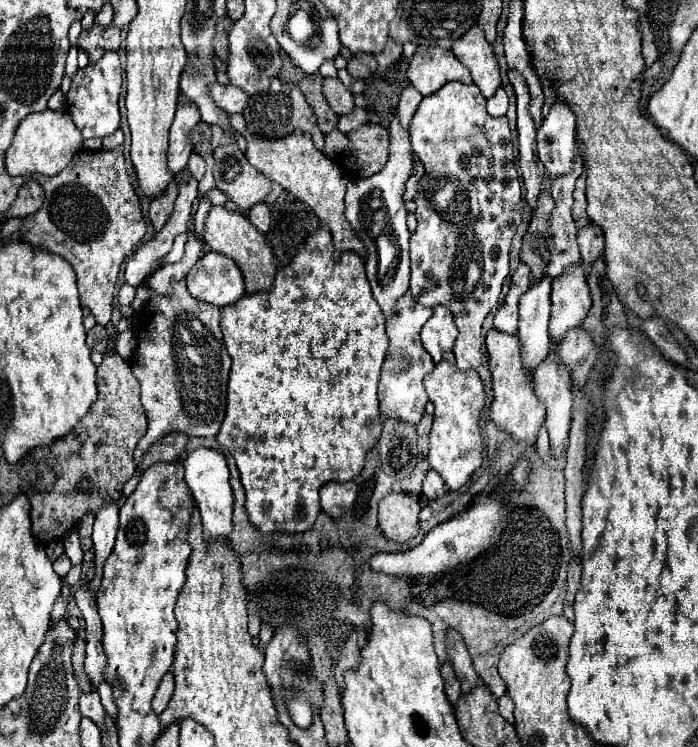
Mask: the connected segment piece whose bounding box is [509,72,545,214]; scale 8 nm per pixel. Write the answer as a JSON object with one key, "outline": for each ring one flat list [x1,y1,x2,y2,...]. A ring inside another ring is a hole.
{"outline":[[509,72,509,80,515,88,517,94,517,130,519,130,519,166,521,166,521,174,523,174,523,184,525,184,525,200,531,208,531,214,537,210,537,198,543,190,543,176,545,176,545,168,541,164,541,160,537,158,537,140,535,140,535,124,529,116,529,92,525,86,525,80,515,74]]}

